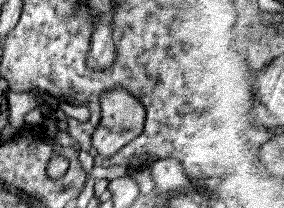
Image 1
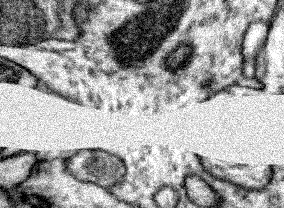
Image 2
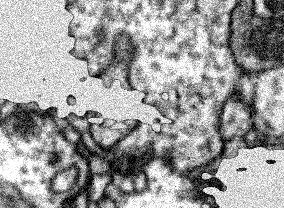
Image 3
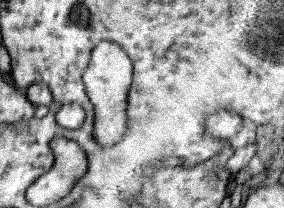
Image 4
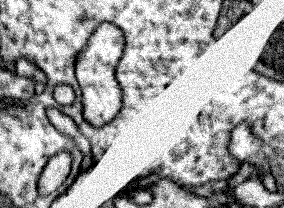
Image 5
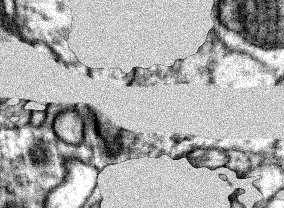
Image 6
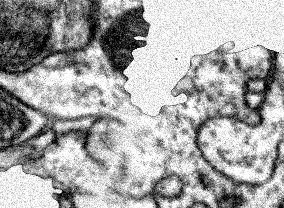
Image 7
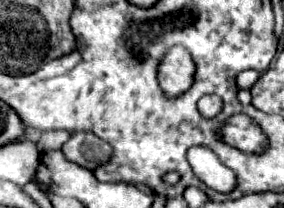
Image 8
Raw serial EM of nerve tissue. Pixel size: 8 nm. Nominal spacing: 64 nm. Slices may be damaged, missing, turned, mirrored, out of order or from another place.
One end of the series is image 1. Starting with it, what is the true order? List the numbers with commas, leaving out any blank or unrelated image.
1, 3, 5, 4, 6, 8, 2, 7

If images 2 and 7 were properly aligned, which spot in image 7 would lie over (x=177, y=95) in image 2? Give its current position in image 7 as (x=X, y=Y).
(x=175, y=121)

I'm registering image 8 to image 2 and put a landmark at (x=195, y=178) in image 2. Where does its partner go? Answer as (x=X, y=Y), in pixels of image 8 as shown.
(x=202, y=156)

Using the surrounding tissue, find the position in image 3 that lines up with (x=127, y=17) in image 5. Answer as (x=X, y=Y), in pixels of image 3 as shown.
(x=140, y=22)

